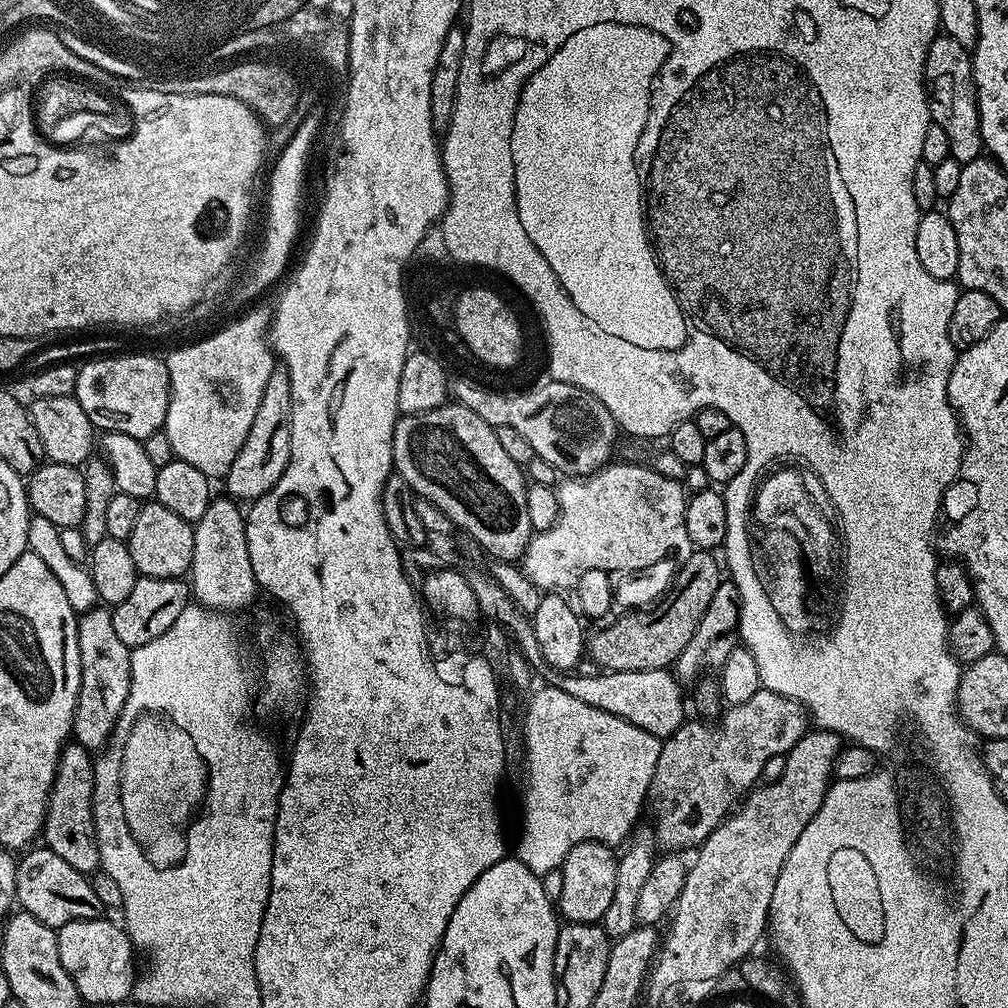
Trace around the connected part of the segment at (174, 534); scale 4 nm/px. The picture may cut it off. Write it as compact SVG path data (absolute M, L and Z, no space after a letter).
M155 502L141 503L138 522L126 543L140 576L178 580L192 571L194 527L189 521L178 518L174 510L166 510L166 506Z

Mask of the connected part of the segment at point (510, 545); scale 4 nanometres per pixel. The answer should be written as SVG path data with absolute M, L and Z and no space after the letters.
M449 402L438 406L434 410L426 410L422 414L414 414L413 416L401 415L396 421L396 429L394 430L394 438L392 439L392 463L394 465L395 475L406 478L406 482L410 482L410 486L415 490L417 497L428 499L446 514L448 519L452 520L453 525L457 529L464 531L466 535L475 543L479 544L485 553L491 559L507 560L516 562L524 555L528 544L532 541L534 535L530 526L530 514L526 510L526 494L528 493L528 484L524 480L525 469L514 462L514 458L509 458L506 449L503 448L502 442L498 442L498 434L492 425L486 423L482 418L478 418L478 414L474 414L474 410L470 410L466 406L462 406L458 402Z

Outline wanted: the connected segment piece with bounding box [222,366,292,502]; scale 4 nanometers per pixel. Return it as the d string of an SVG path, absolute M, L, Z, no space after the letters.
M283 366L273 367L266 390L262 390L262 402L258 402L258 414L250 422L250 434L242 442L242 450L230 462L230 470L222 477L223 491L237 502L251 502L262 498L282 478L286 462L290 462L290 426L292 425L292 391L288 370Z

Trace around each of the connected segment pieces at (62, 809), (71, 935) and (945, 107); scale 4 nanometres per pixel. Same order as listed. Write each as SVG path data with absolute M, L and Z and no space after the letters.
M75 742L64 745L60 751L60 761L56 767L56 777L52 789L48 791L48 805L42 829L43 843L58 858L63 858L74 866L74 870L92 874L100 868L100 855L96 845L94 826L94 756L89 749Z
M109 918L75 920L56 929L58 958L74 982L81 1001L88 1004L120 1004L134 992L132 952L134 945L127 931Z
M936 35L926 54L924 83L928 90L928 111L932 114L932 123L942 126L942 131L946 133L951 159L957 160L961 166L981 159L985 146L980 133L980 111L969 49L954 42L954 38Z

